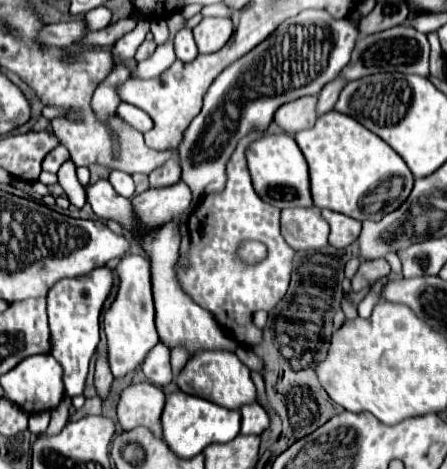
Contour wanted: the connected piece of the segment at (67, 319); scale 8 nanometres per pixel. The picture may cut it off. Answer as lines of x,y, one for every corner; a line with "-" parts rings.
98,267
82,277
62,279
48,291
48,319
52,331
52,357
62,365
66,395
82,395
84,381
88,373
90,357
96,351
100,341
98,337
98,319
114,285
114,273
110,267

